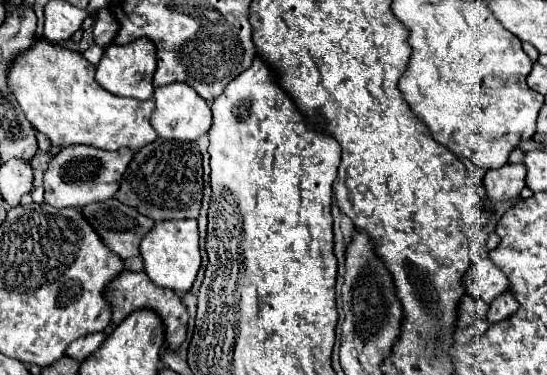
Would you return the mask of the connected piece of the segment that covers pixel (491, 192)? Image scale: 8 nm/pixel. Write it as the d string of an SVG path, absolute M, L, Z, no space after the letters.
M505 165L491 169L485 175L485 193L491 203L515 199L525 187L525 167L523 165Z

